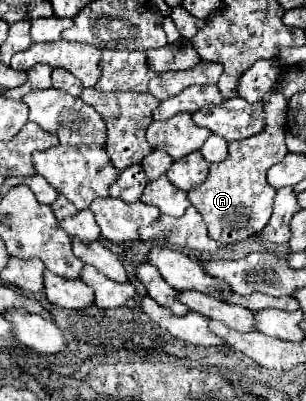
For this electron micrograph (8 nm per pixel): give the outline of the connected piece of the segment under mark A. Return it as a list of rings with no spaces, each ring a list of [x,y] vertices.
[[[276,91],[268,97],[264,109],[282,109],[282,115],[268,111],[266,127],[262,133],[242,141],[230,141],[228,157],[220,163],[212,163],[206,181],[188,191],[188,199],[202,215],[208,227],[208,235],[218,243],[238,243],[252,237],[254,233],[260,233],[272,215],[272,199],[276,189],[268,185],[266,171],[274,163],[282,161],[288,153],[284,143],[288,101],[280,91]]]

